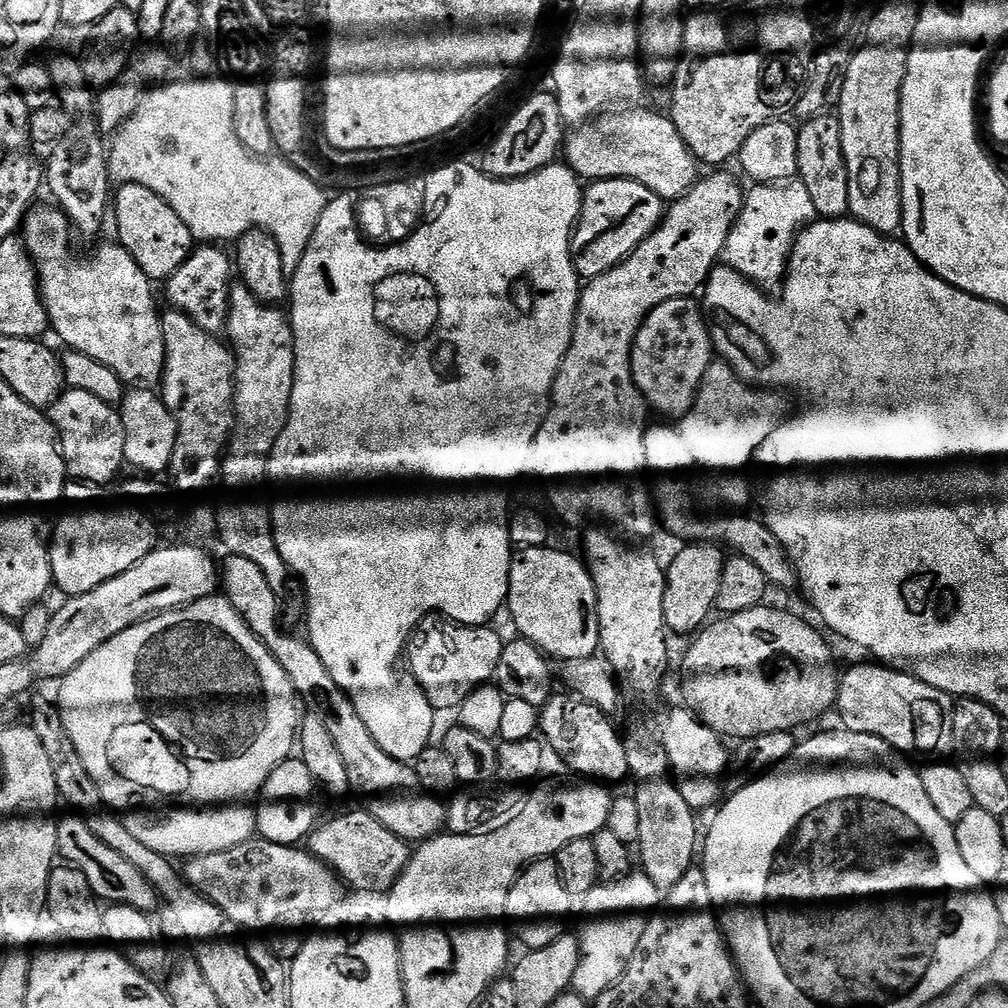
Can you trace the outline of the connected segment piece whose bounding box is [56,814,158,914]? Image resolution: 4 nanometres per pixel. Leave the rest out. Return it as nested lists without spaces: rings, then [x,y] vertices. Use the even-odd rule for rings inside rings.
[[[71,815],[65,820],[61,819],[56,826],[56,851],[59,859],[86,874],[86,882],[90,882],[94,894],[101,901],[108,904],[129,904],[140,912],[155,913],[158,897],[150,882],[146,882],[146,878],[142,878],[142,874],[138,874],[138,870],[134,870],[134,866],[130,866],[122,854],[110,850],[110,846],[106,846],[106,842],[102,842],[102,838],[90,830],[83,815]]]

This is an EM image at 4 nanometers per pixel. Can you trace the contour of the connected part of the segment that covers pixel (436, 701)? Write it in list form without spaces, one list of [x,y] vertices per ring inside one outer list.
[[[429,618],[422,621],[412,633],[406,649],[406,664],[408,660],[409,666],[412,667],[410,669],[412,679],[427,694],[433,709],[452,708],[456,710],[475,688],[485,687],[495,677],[498,658],[502,658],[504,645],[505,641],[500,640],[499,634],[492,629],[492,626],[458,624],[447,618]]]

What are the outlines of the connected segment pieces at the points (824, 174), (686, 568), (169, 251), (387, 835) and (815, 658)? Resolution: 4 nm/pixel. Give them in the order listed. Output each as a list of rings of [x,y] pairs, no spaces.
[[[835,115],[816,116],[813,120],[805,120],[799,125],[798,138],[798,170],[797,177],[806,184],[807,192],[817,210],[817,217],[826,220],[839,220],[849,215],[850,202],[847,166],[843,158],[842,130],[839,119]]]
[[[692,542],[684,547],[682,554],[666,572],[664,627],[669,633],[688,638],[699,633],[709,623],[713,615],[711,612],[716,608],[725,559],[725,553],[710,542]]]
[[[121,184],[114,192],[114,211],[116,214],[115,239],[138,262],[141,270],[153,282],[167,281],[168,277],[186,262],[192,253],[194,237],[192,231],[178,218],[178,214],[154,190],[137,184]]]
[[[367,810],[359,811],[336,816],[329,824],[321,823],[307,837],[306,848],[322,863],[329,864],[349,889],[357,888],[360,894],[384,894],[408,865],[410,844],[398,838],[398,834],[386,830],[386,826],[382,826],[382,822],[378,822],[378,818],[371,816]]]
[[[768,607],[733,612],[720,618],[724,620],[713,619],[691,641],[682,667],[683,703],[710,730],[732,742],[749,740],[762,734],[792,732],[803,724],[814,723],[828,711],[831,713],[836,702],[838,671],[832,661],[832,652],[824,641],[825,633],[819,627],[811,628],[792,612]]]

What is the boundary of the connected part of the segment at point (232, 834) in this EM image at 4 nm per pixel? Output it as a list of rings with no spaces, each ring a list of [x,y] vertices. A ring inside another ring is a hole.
[[[217,594],[202,598],[198,602],[187,604],[185,608],[175,608],[172,612],[163,612],[161,616],[152,616],[130,630],[122,630],[122,634],[98,646],[98,650],[94,650],[94,654],[90,654],[86,662],[62,677],[58,687],[58,707],[62,722],[66,722],[66,734],[70,734],[70,742],[74,742],[78,750],[78,758],[82,758],[90,778],[94,778],[105,805],[123,820],[126,830],[130,830],[130,834],[134,834],[134,838],[138,838],[142,846],[150,846],[150,850],[169,858],[187,858],[230,850],[253,839],[256,813],[240,800],[248,800],[251,796],[259,797],[273,770],[293,755],[298,744],[298,697],[286,670],[282,670],[282,666],[278,664],[278,658],[274,658],[268,647],[252,633],[250,626],[234,610],[227,596]]]

